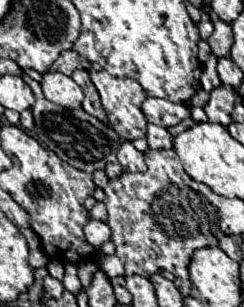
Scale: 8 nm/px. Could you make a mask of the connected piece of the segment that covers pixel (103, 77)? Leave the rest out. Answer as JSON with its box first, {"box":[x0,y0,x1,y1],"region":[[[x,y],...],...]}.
{"box":[90,71,148,141],"region":[[[90,71],[90,79],[100,93],[112,129],[128,141],[146,137],[148,121],[140,109],[146,99],[142,85],[136,79],[120,79],[106,71]]]}

